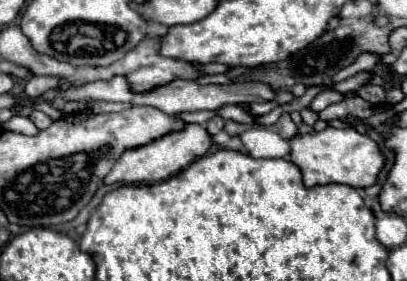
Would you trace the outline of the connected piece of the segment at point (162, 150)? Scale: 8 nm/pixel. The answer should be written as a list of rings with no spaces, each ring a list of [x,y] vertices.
[[[186,123],[184,129],[180,129],[180,131],[166,133],[162,137],[146,143],[146,145],[126,149],[122,153],[122,157],[116,161],[116,165],[112,167],[112,171],[106,175],[104,183],[116,183],[116,181],[122,181],[122,183],[158,183],[158,181],[164,181],[170,175],[176,175],[178,171],[188,167],[188,163],[192,163],[194,159],[206,155],[212,145],[214,145],[212,135],[206,131],[204,125]]]

